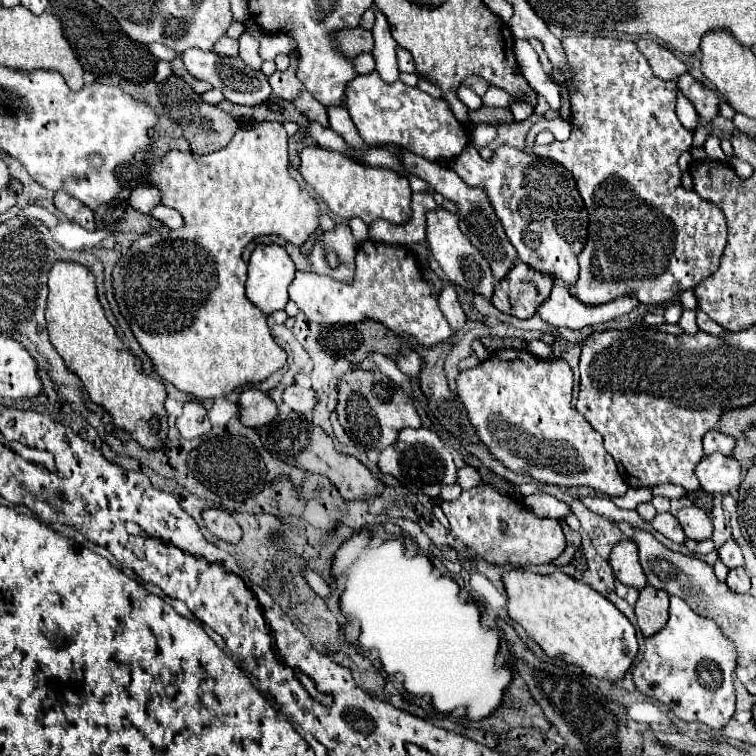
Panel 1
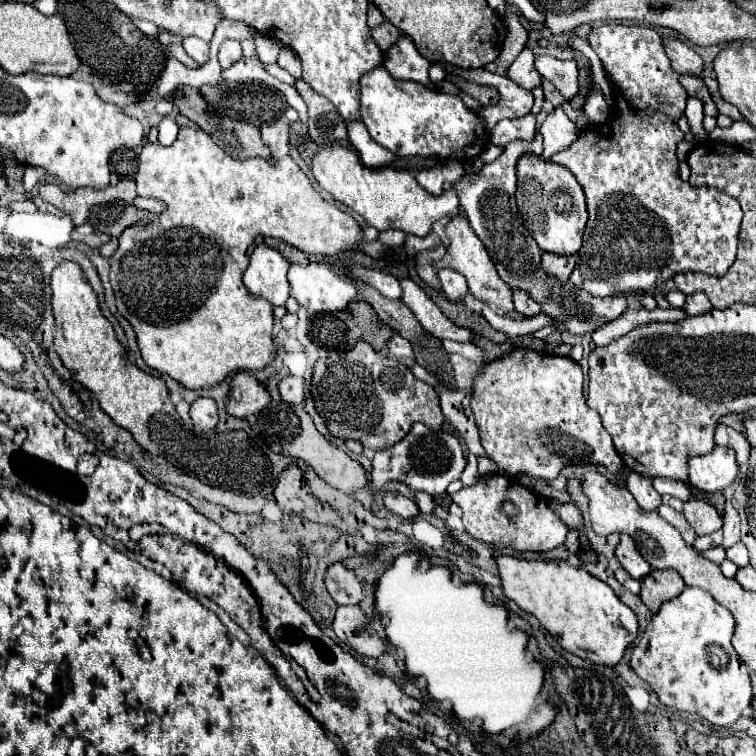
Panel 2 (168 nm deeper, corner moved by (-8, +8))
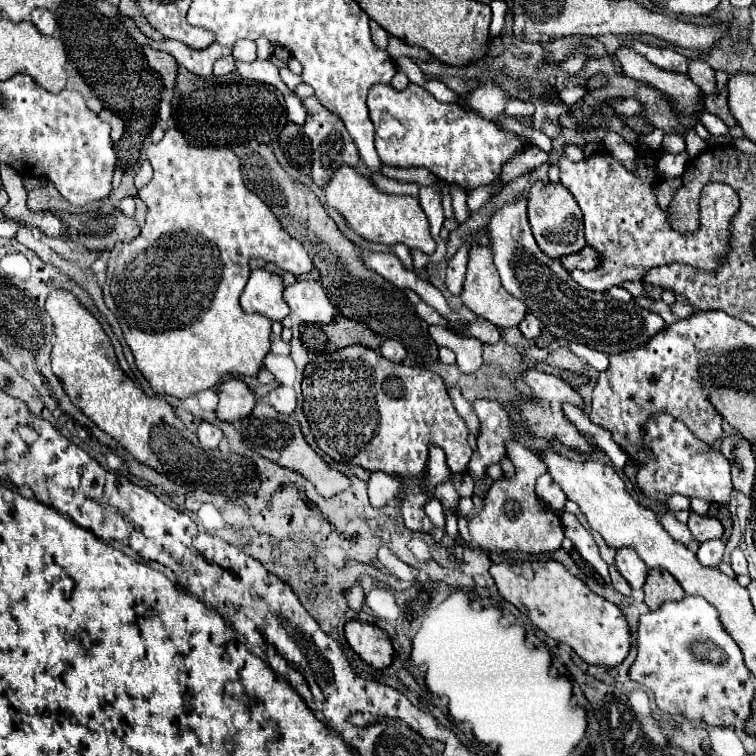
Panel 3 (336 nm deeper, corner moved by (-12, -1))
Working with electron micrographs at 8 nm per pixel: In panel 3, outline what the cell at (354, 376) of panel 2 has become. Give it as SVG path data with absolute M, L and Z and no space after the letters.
M350 345L344 349L338 349L334 353L318 355L304 367L304 379L302 379L302 409L310 423L310 431L314 435L316 445L336 463L346 465L360 465L366 471L384 471L390 475L396 475L402 481L402 493L400 493L400 513L410 531L422 531L430 533L436 543L442 541L446 529L436 527L428 515L424 513L424 505L430 499L436 499L442 503L444 513L448 509L456 509L460 495L454 489L452 481L444 481L436 485L436 489L428 491L424 485L426 475L426 461L428 461L428 449L430 445L440 447L446 453L446 463L452 473L464 473L466 463L472 455L472 449L468 445L468 429L464 419L454 409L454 403L448 395L448 389L438 373L432 373L428 369L420 367L408 367L402 363L392 363L384 359L382 355L376 355L374 349L368 349L364 345Z

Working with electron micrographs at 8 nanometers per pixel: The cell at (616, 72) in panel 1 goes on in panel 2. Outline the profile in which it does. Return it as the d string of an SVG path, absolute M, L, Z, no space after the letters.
M602 24L590 30L588 42L598 54L602 68L616 92L616 138L614 120L604 124L588 124L582 136L566 150L552 154L552 162L566 166L580 182L588 204L588 224L584 242L578 254L578 264L572 272L572 284L592 296L628 296L636 292L654 292L664 282L680 272L704 272L724 276L736 258L738 230L742 222L740 204L722 190L708 186L690 186L678 174L676 148L684 140L678 128L678 118L684 116L688 92L680 86L680 76L672 70L662 46L660 34L650 26Z

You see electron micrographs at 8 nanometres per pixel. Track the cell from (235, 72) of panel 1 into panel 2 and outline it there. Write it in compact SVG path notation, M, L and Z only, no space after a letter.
M184 38L184 50L190 58L194 58L200 66L208 60L208 44L200 42L200 38Z

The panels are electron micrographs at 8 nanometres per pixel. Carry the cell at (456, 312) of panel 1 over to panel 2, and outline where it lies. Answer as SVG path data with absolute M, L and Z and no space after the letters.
M444 268L438 272L442 290L450 302L462 302L464 296L468 294L468 282L460 272L454 272L450 268Z

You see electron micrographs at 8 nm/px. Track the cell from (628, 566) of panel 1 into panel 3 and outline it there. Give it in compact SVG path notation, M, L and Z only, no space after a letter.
M622 547L616 551L616 567L622 573L622 577L628 581L628 585L638 591L642 589L644 581L646 581L646 571L648 567L644 565L644 561L636 555L636 551L632 551L630 547Z

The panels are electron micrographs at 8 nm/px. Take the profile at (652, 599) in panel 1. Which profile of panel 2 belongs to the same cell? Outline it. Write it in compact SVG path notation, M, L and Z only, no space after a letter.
M652 570L646 578L642 578L640 598L648 606L652 614L660 610L660 606L684 590L684 580L676 570Z

